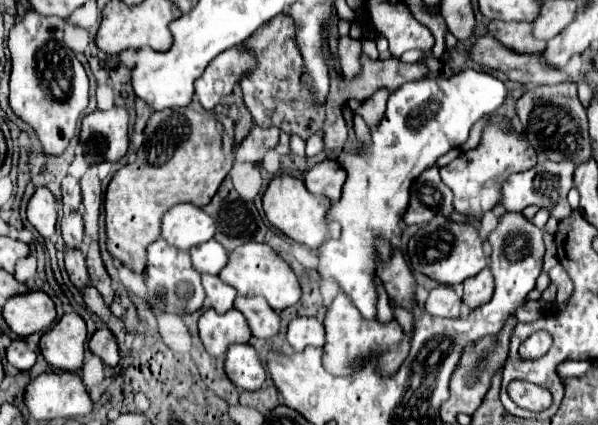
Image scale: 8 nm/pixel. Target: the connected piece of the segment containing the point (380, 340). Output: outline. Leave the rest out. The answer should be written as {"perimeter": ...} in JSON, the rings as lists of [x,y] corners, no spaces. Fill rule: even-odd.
{"perimeter":[[[338,292],[338,296],[334,298],[334,302],[328,306],[328,312],[324,316],[324,328],[326,328],[326,344],[324,344],[324,366],[328,368],[328,372],[342,374],[348,376],[350,364],[354,360],[358,360],[360,356],[368,356],[372,352],[378,352],[378,368],[382,374],[390,376],[392,372],[396,372],[396,368],[400,368],[400,364],[404,362],[406,354],[400,352],[400,344],[404,340],[404,330],[396,320],[390,320],[386,324],[378,322],[378,320],[366,320],[360,316],[358,308],[352,304],[352,300],[346,296],[346,292]]]}

